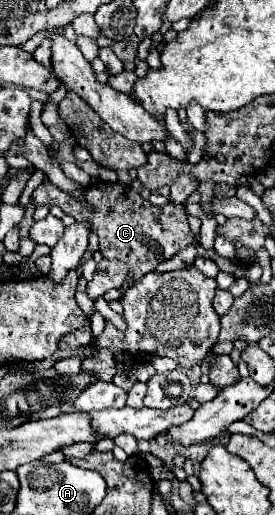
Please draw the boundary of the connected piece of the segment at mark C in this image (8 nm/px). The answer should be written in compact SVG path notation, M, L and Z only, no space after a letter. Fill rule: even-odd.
M44 181L34 193L32 203L36 207L40 205L60 205L60 209L66 215L72 215L78 223L88 223L90 231L94 231L100 239L98 251L104 259L120 259L128 267L128 279L126 281L140 281L146 273L156 269L156 263L170 259L180 249L188 247L194 241L194 235L188 227L186 209L184 205L168 203L164 207L156 207L142 199L130 185L122 183L108 183L108 181L94 181L88 187L84 187L84 195L80 199L70 197L66 191L60 191L50 181Z

